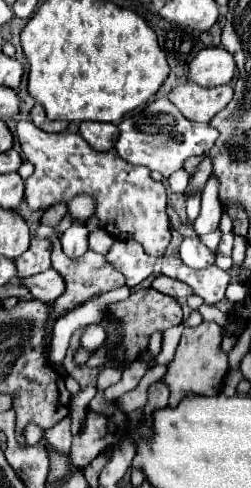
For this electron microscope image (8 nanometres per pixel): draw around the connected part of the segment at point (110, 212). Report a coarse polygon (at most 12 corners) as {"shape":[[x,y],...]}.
{"shape":[[18,121],[30,209],[96,199],[102,229],[162,257],[166,189],[80,135]]}

